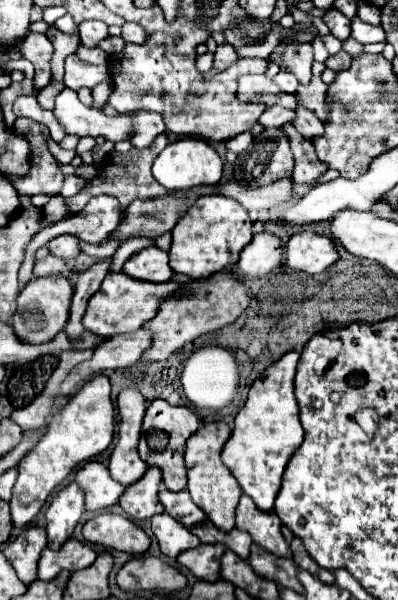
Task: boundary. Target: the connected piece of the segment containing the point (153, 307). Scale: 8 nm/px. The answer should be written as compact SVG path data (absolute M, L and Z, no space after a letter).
M109 273L103 283L101 289L89 299L89 307L87 313L83 317L83 327L91 333L97 333L101 337L113 337L117 333L131 333L137 331L143 323L147 323L149 319L153 319L159 311L161 299L167 299L169 295L173 295L181 285L191 283L193 279L187 277L179 277L177 281L169 281L169 283L145 283L145 281L137 281L125 273Z

